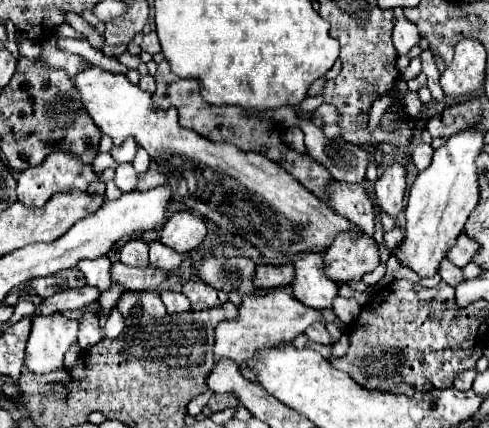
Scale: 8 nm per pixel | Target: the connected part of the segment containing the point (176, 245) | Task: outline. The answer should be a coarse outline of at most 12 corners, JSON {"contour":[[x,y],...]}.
{"contour":[[175,212],[159,232],[175,252],[195,250],[207,236],[195,212]]}

